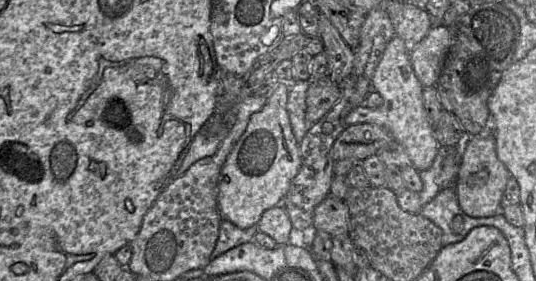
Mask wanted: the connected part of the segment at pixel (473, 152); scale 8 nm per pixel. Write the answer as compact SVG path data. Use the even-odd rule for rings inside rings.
M491 134L467 137L463 143L463 155L455 183L458 202L463 212L474 218L490 217L501 212L501 200L510 176L497 156L495 140Z

